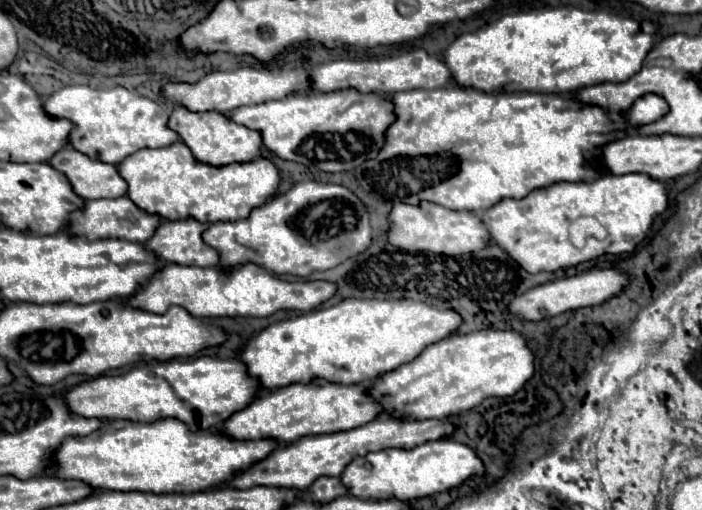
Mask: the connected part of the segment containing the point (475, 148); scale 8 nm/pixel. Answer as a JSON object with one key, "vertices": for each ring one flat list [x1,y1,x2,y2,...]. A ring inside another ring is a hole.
{"vertices":[[448,85,440,89,414,89,390,95,394,103,396,121,386,129,386,143,378,151,376,159,368,159,358,167,358,187,368,191,378,201,392,203,438,203,454,211,484,211,496,205,500,199,524,199,530,191,550,187,562,181,592,181,598,177,600,147,616,137,632,133,638,125,652,123,668,113,668,105,658,95,640,97,628,111,628,121,618,123,608,119,604,109,578,105,574,97,558,97,544,93,482,93,476,89,464,89],[418,157,448,157,454,159,456,169,442,181,422,185,418,189,416,159]]}

